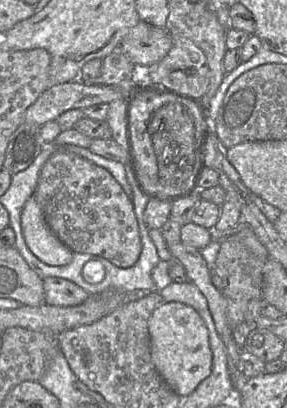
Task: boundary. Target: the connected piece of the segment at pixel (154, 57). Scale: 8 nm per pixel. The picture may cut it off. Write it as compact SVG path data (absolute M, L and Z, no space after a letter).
M140 21L130 29L118 50L124 52L135 64L149 66L162 60L173 46L172 35L166 28L159 28L145 21Z

